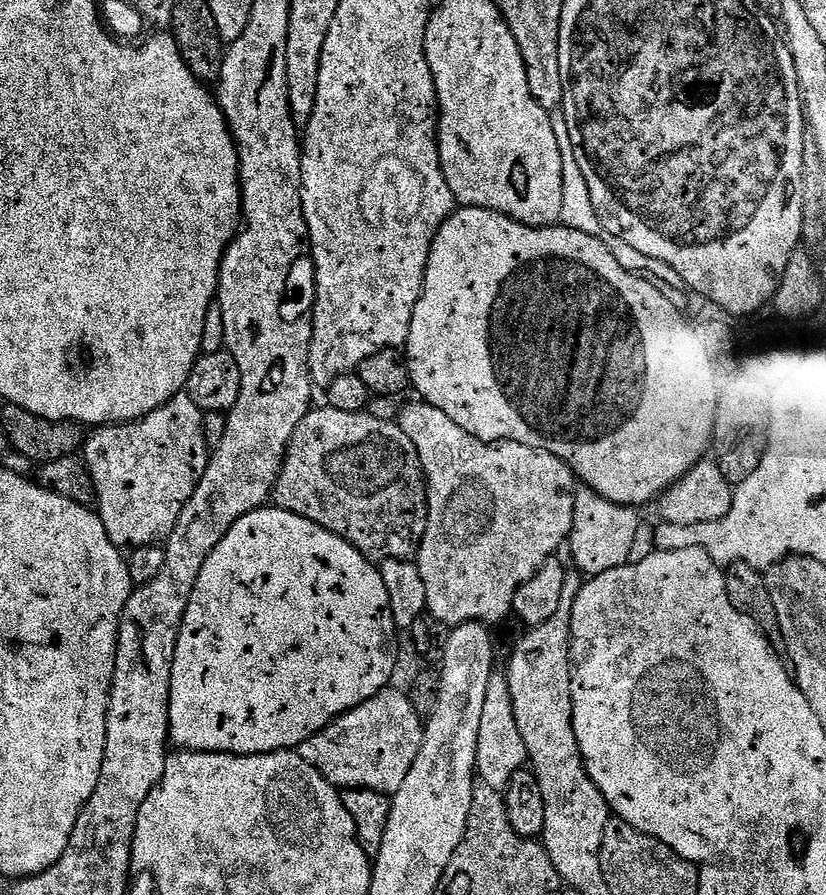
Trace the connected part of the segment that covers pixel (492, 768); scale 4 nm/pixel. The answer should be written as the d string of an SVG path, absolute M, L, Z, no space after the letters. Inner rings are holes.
M494 672L487 684L483 706L480 710L477 730L476 772L492 788L507 785L513 773L519 771L528 760L527 748L518 730L513 714L512 698L505 673ZM524 763L524 764L523 764Z

